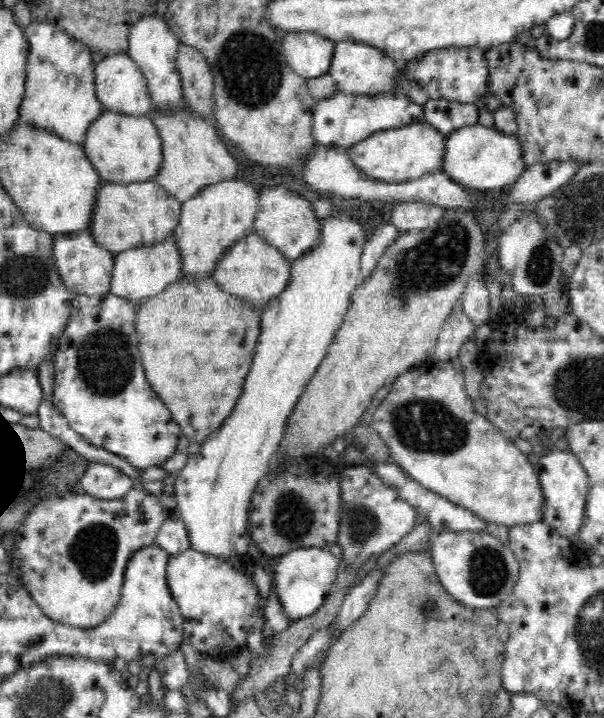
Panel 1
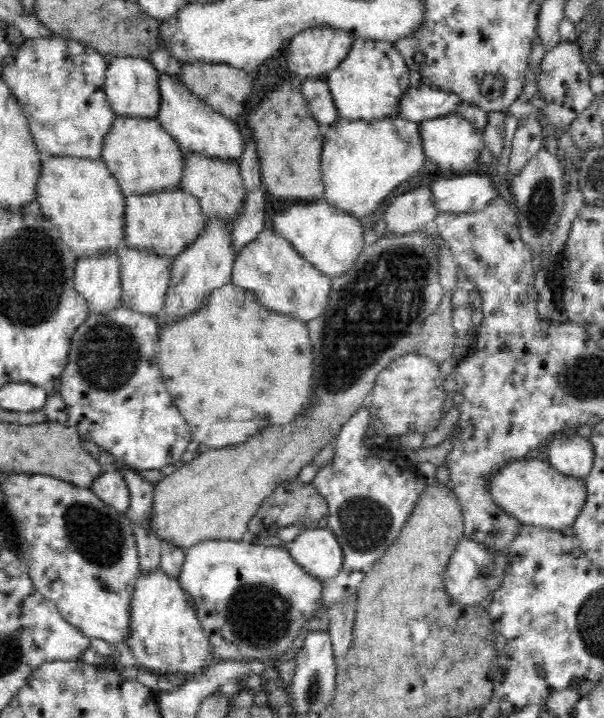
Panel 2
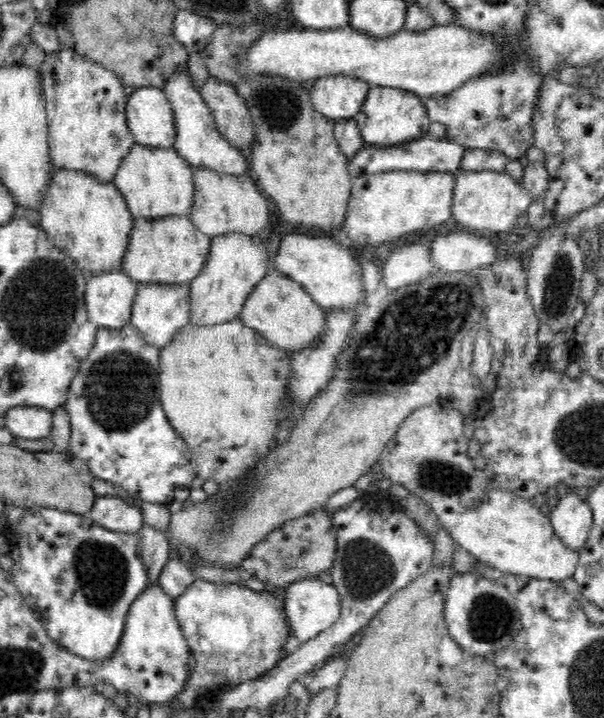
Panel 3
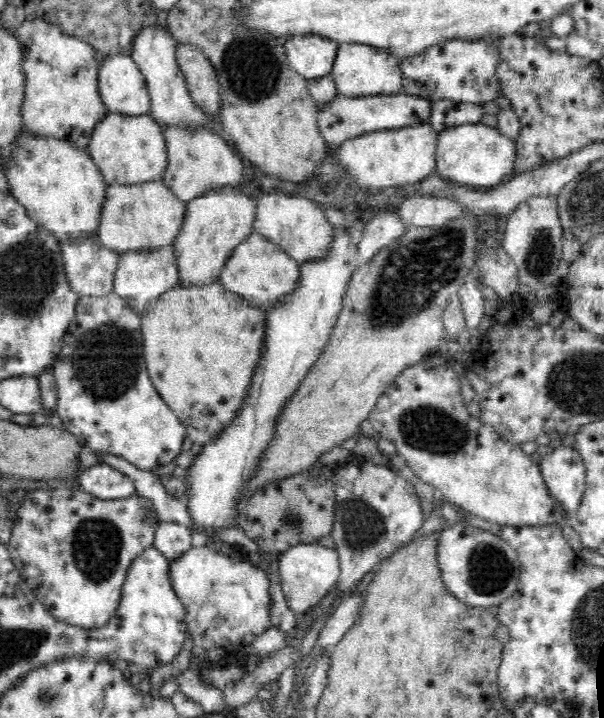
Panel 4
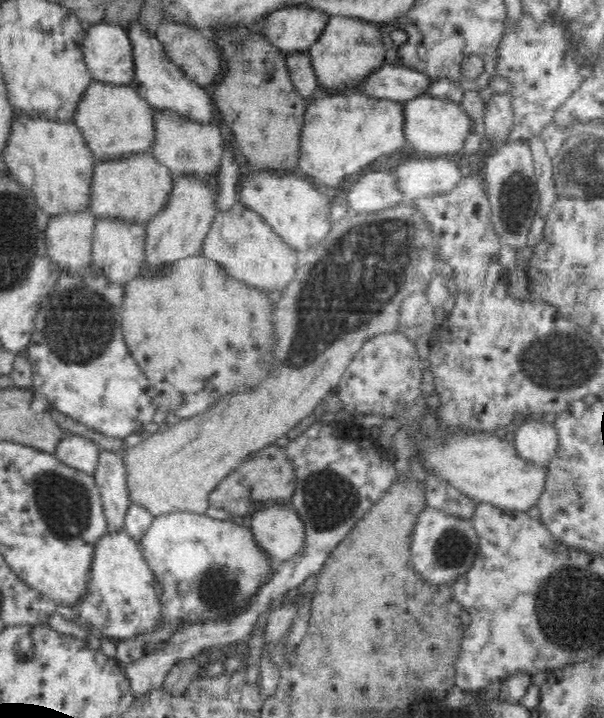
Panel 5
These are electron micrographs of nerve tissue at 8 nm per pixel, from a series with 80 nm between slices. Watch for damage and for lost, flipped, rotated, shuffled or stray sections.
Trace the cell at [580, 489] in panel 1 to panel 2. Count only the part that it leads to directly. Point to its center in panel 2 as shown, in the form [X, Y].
[573, 457]

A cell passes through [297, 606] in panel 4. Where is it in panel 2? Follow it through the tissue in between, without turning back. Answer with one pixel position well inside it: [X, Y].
[316, 550]

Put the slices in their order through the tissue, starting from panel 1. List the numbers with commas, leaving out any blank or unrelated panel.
1, 4, 3, 5, 2

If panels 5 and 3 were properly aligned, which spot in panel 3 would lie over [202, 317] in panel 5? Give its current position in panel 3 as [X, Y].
[243, 383]

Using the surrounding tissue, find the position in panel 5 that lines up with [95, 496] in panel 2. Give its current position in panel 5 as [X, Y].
[62, 462]

